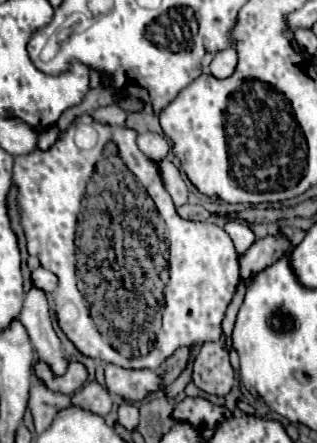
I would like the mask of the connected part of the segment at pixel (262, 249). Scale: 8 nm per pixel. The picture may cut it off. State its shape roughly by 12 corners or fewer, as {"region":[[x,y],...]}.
{"region":[[285,234],[257,238],[239,256],[245,284],[291,248]]}

